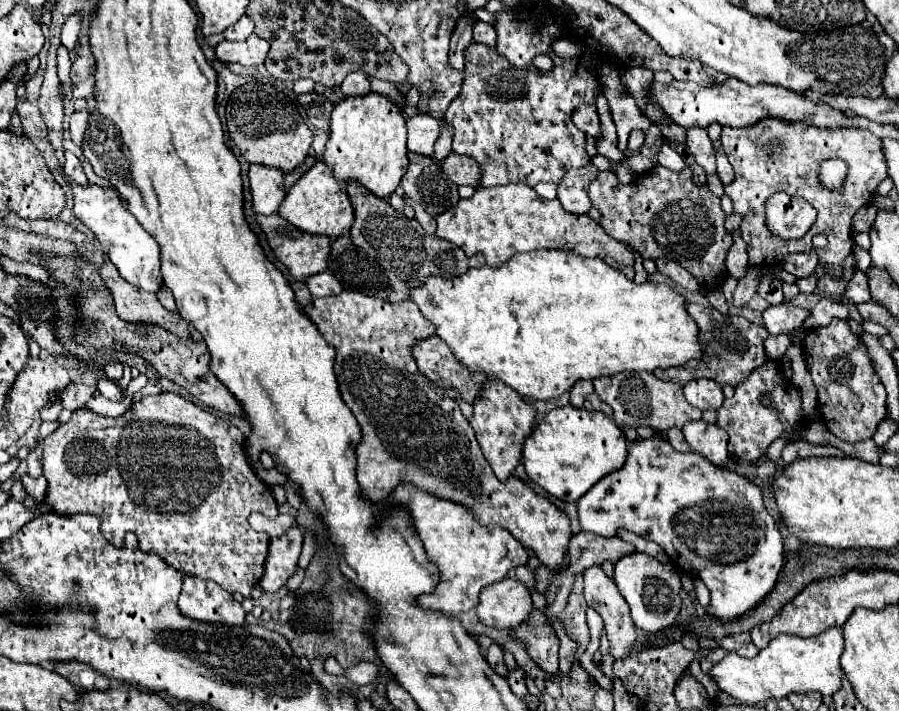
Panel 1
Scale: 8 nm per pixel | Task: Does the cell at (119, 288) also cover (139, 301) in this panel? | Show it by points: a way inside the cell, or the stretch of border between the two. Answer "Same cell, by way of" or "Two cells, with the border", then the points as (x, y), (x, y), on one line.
Same cell, by way of (129, 297)

